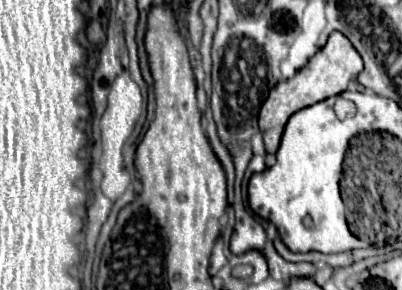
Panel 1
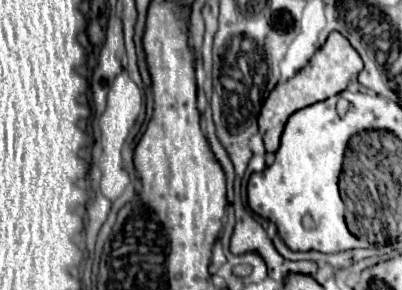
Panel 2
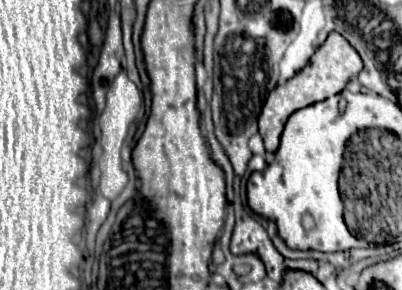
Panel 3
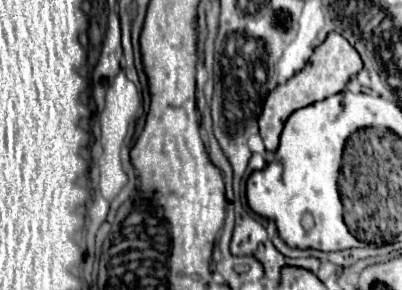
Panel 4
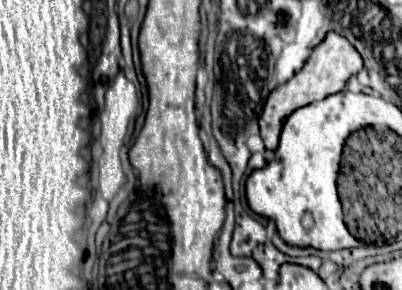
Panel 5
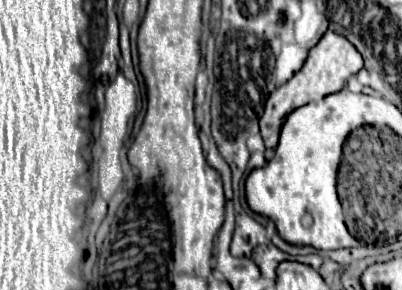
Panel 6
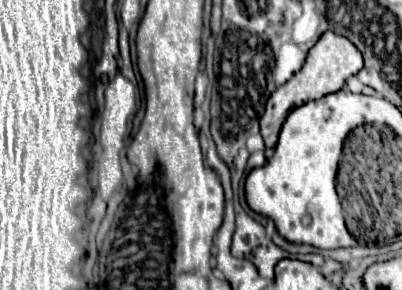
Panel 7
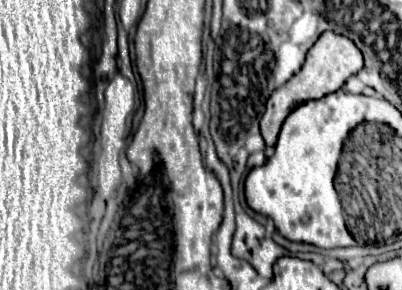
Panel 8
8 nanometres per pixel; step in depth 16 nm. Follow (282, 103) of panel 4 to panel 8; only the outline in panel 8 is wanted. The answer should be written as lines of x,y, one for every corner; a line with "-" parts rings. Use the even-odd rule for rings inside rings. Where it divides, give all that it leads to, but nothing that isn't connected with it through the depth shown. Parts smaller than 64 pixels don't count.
324,32
316,44
308,50
306,54
306,60
302,64
302,68
284,84
280,86
278,90
272,92
272,96
268,98
266,102
266,112
260,120
260,130
262,130
262,138
266,142
266,146
274,146
276,140
278,140
278,132
280,132
280,126
284,122
284,118
298,106
310,102
310,100
318,100
326,94
332,94
336,90
340,90
346,82
348,76
360,72
364,68
364,60
362,60
362,52
356,48
356,44
346,38
346,36
340,36
336,32

